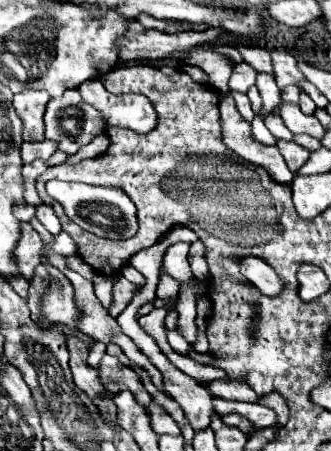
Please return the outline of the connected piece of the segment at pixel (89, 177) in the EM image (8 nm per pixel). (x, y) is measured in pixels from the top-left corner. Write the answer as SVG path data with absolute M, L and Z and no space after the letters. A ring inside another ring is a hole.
M146 64L114 68L100 80L106 80L106 86L110 80L110 90L132 90L132 92L148 96L158 112L158 128L146 136L138 136L136 132L126 132L122 128L108 128L108 136L110 136L112 144L108 146L108 150L102 156L92 158L92 160L82 160L76 166L60 164L60 166L48 168L44 174L40 174L36 178L36 190L38 190L40 200L54 208L56 216L60 218L62 230L68 232L72 236L72 240L76 242L80 258L94 272L112 276L112 274L118 274L130 262L130 256L156 244L174 224L186 226L186 208L182 208L182 202L170 200L170 196L166 196L166 192L158 184L158 180L162 180L162 176L166 176L166 180L168 180L168 174L172 170L176 170L190 156L206 156L206 152L234 156L234 152L230 152L222 142L220 112L218 112L220 94L212 86L198 84L184 72L166 76L158 68L152 68ZM48 180L68 180L68 182L86 182L86 184L94 184L94 186L122 188L124 192L128 192L132 202L138 206L138 222L140 222L138 234L132 236L130 240L122 240L122 242L98 238L92 234L82 236L84 231L64 214L64 210L58 202L54 202L46 194Z

